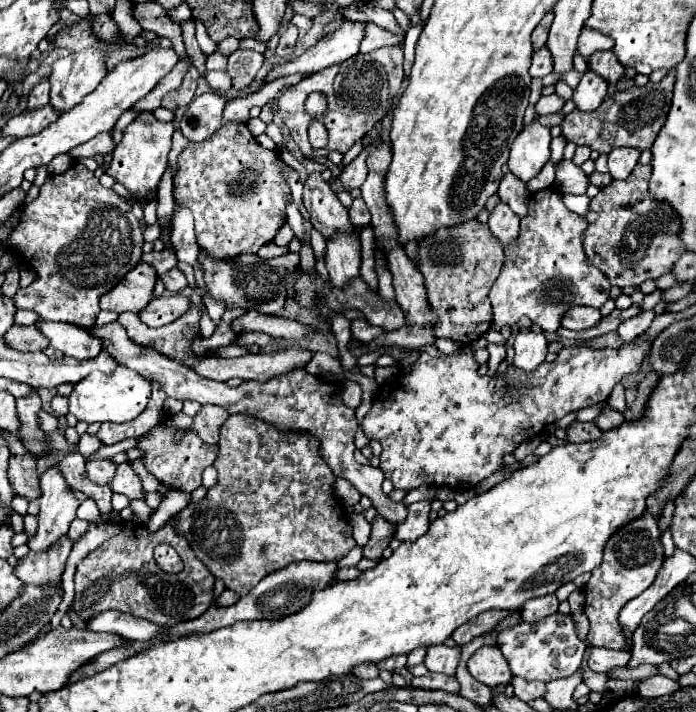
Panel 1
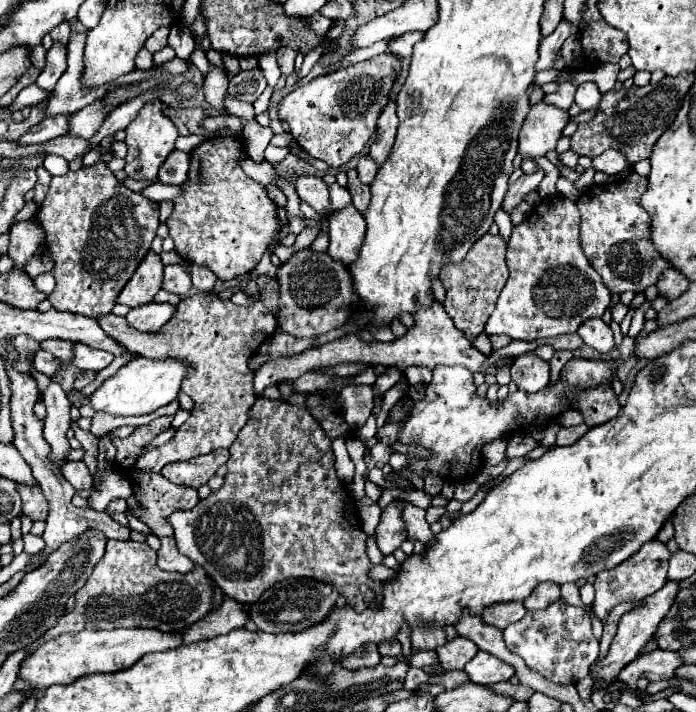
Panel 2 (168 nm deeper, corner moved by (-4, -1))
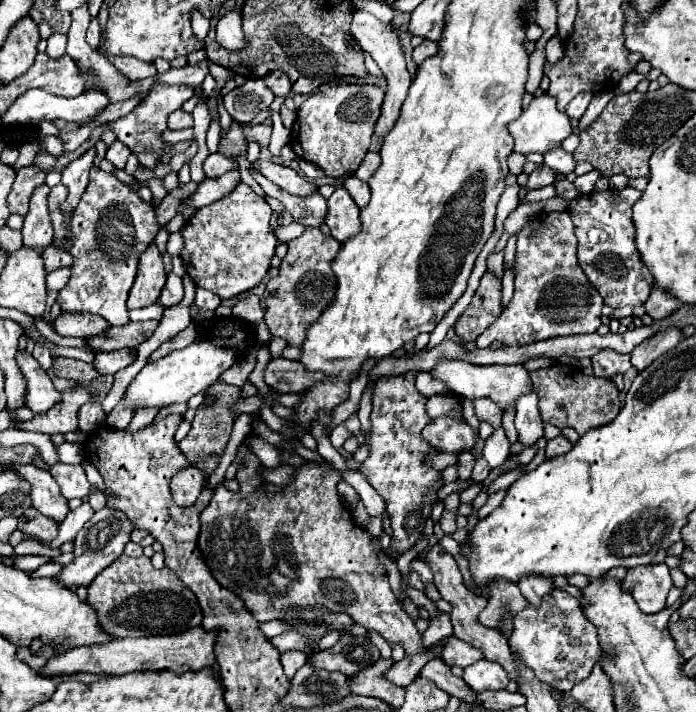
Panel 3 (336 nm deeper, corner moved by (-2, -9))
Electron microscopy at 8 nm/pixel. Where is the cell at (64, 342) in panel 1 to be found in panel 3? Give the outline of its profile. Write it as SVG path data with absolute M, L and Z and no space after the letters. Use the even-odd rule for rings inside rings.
M123 348L115 352L101 352L95 356L95 368L99 368L99 374L115 374L123 368L127 368L131 362L135 362L135 350Z

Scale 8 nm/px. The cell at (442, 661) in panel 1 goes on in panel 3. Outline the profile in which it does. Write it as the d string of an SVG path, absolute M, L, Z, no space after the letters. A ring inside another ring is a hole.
M449 636L447 638L447 644L441 652L441 660L447 664L447 666L461 666L461 668L467 668L475 662L479 662L483 658L483 652L473 648L471 644L459 640L459 638L453 638Z

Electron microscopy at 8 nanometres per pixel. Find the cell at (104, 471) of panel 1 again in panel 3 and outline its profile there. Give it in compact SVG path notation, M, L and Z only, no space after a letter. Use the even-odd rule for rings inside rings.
M53 464L49 466L51 476L61 486L61 492L65 498L85 498L89 494L89 480L85 476L85 470L81 464Z

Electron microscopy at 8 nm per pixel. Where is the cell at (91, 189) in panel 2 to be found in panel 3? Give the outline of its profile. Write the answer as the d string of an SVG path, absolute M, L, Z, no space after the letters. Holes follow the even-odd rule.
M95 166L90 170L85 194L75 208L73 220L69 222L71 228L65 228L63 214L59 212L59 206L65 198L67 188L63 184L51 188L49 208L55 228L53 244L59 246L67 240L67 236L71 236L69 252L75 256L75 262L71 266L71 280L59 292L57 302L61 304L63 312L91 312L105 318L111 326L127 324L129 312L125 302L137 274L137 260L141 252L145 252L147 246L153 242L159 230L155 210L113 174L107 174Z

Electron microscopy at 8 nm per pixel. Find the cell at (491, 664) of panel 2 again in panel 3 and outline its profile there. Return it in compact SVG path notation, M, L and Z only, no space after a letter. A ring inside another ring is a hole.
M479 660L479 662L465 668L463 680L475 692L503 690L509 684L509 674L503 670L501 664L495 664L495 662L489 662L489 660Z

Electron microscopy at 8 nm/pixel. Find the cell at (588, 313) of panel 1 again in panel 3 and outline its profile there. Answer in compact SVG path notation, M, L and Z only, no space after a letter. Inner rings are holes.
M599 352L593 356L593 372L595 376L611 380L615 374L625 374L632 367L630 355L615 354L615 352Z

